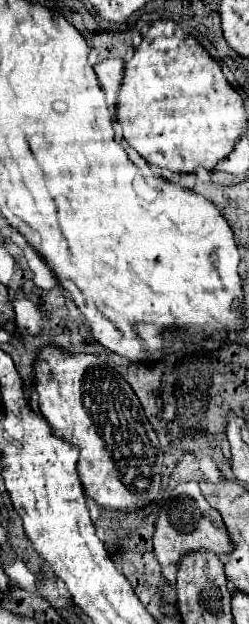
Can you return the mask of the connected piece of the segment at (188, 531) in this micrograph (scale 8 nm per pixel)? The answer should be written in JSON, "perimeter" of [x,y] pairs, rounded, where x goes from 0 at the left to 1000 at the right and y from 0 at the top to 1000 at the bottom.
{"perimeter":[[[727,774],[703,780],[695,796],[647,813],[614,877],[647,905],[719,905],[727,893],[775,883],[847,883],[871,893],[904,893],[936,883],[936,867],[920,867],[920,854],[888,835],[888,825],[847,809],[831,809],[799,777]]]}

